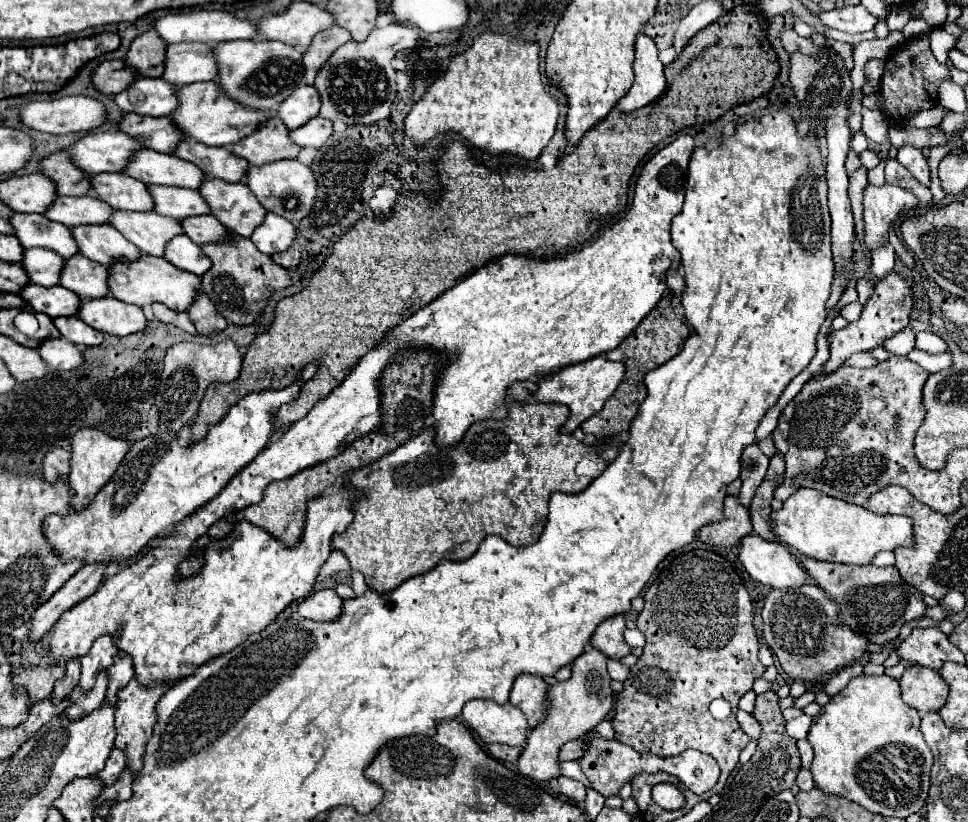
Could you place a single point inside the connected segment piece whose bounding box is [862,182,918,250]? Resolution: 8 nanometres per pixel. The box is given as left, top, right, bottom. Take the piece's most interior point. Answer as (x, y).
(882, 204)

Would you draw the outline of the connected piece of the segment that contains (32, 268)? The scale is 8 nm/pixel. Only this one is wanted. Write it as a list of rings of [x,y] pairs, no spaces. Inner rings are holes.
[[[44,248],[24,250],[22,266],[32,284],[46,286],[46,288],[56,286],[60,280],[62,264],[64,264],[64,258],[60,258],[52,250],[44,250]]]

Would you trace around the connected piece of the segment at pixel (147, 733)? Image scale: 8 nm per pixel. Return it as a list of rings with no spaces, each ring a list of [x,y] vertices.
[[[136,678],[130,680],[126,688],[118,692],[118,710],[116,710],[116,742],[114,746],[122,748],[128,758],[128,766],[136,772],[142,770],[142,756],[144,756],[144,746],[148,744],[148,738],[152,738],[152,730],[156,724],[156,706],[158,698],[168,690],[168,686],[140,686]]]

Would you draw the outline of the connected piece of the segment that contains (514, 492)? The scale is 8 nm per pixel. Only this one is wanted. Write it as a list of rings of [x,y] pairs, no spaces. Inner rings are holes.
[[[508,404],[508,416],[502,422],[476,422],[464,434],[460,446],[438,450],[428,442],[426,430],[404,442],[394,452],[380,460],[358,468],[350,476],[350,484],[366,490],[366,496],[354,506],[354,520],[344,534],[334,534],[332,546],[346,554],[352,570],[364,574],[366,584],[386,592],[400,586],[404,580],[430,572],[440,560],[468,560],[484,540],[484,534],[502,536],[512,546],[534,544],[546,524],[548,500],[552,492],[576,494],[584,490],[592,478],[578,476],[576,464],[588,456],[606,468],[606,460],[594,446],[586,446],[574,434],[560,432],[568,408],[564,404]]]

